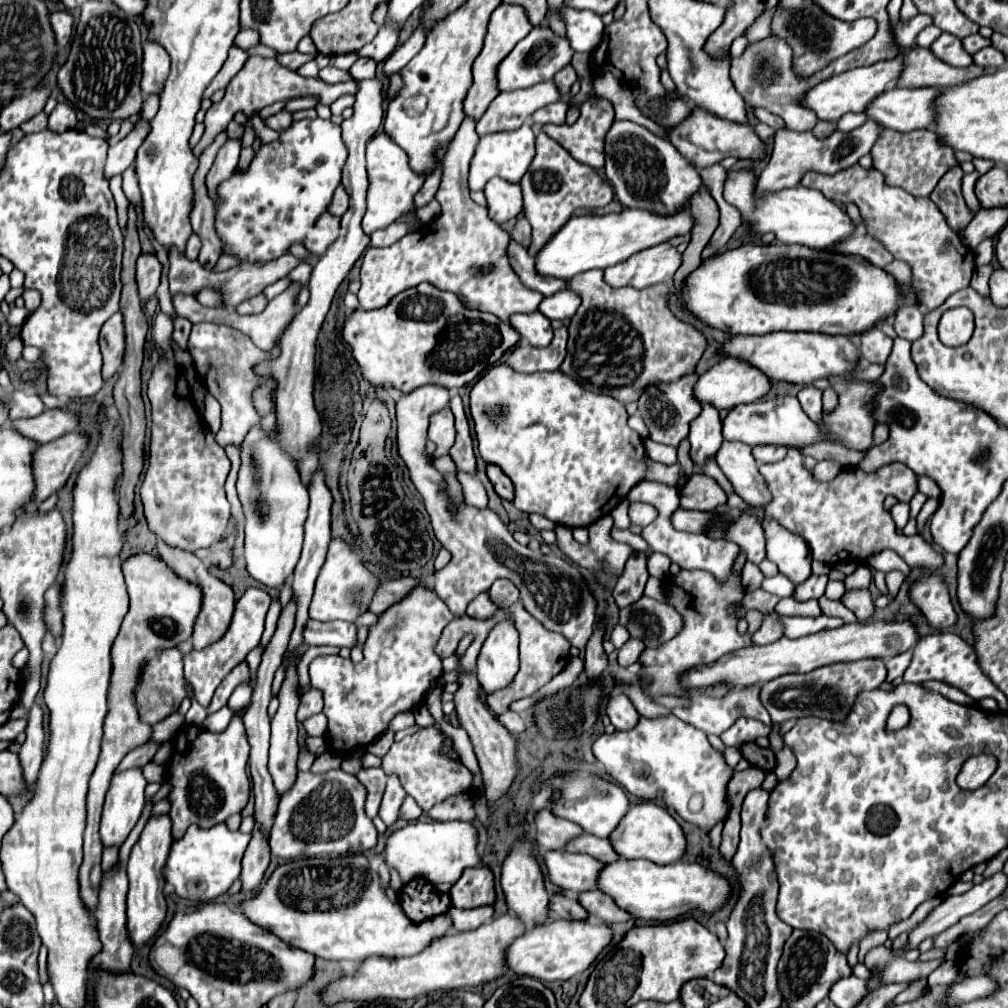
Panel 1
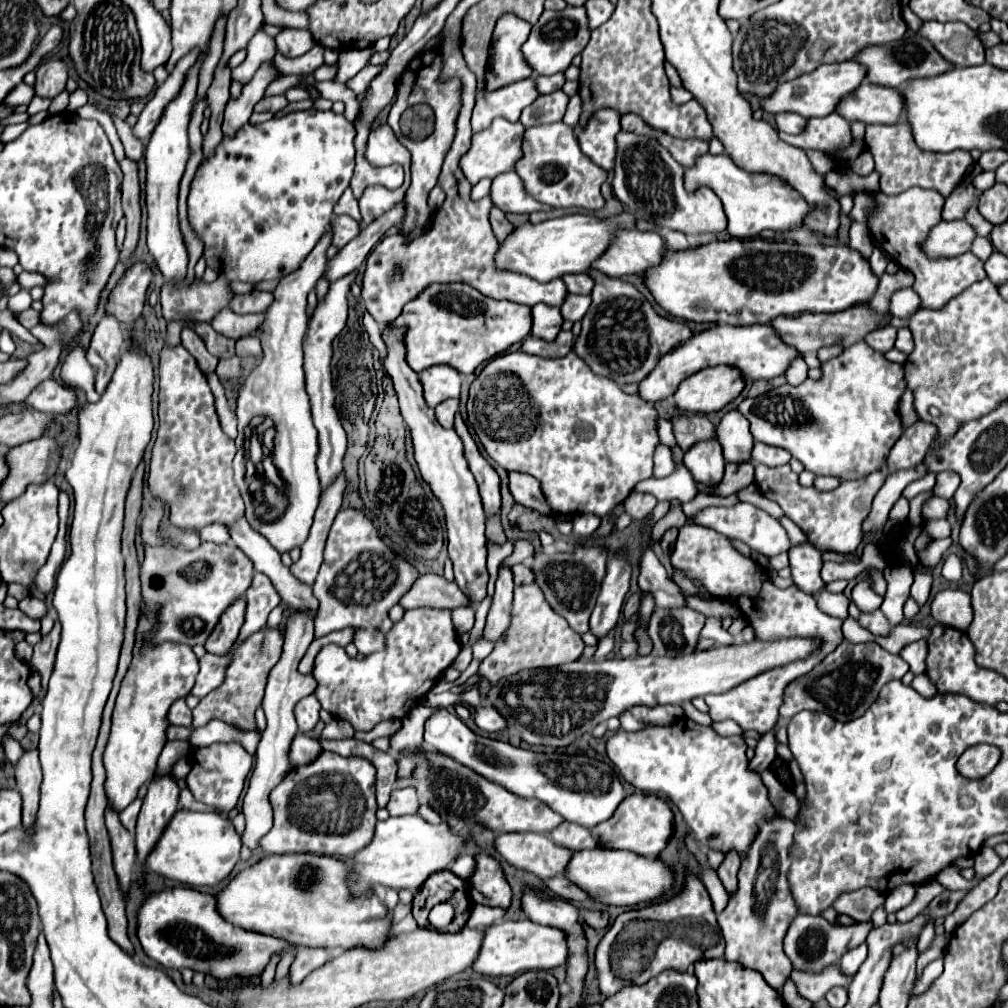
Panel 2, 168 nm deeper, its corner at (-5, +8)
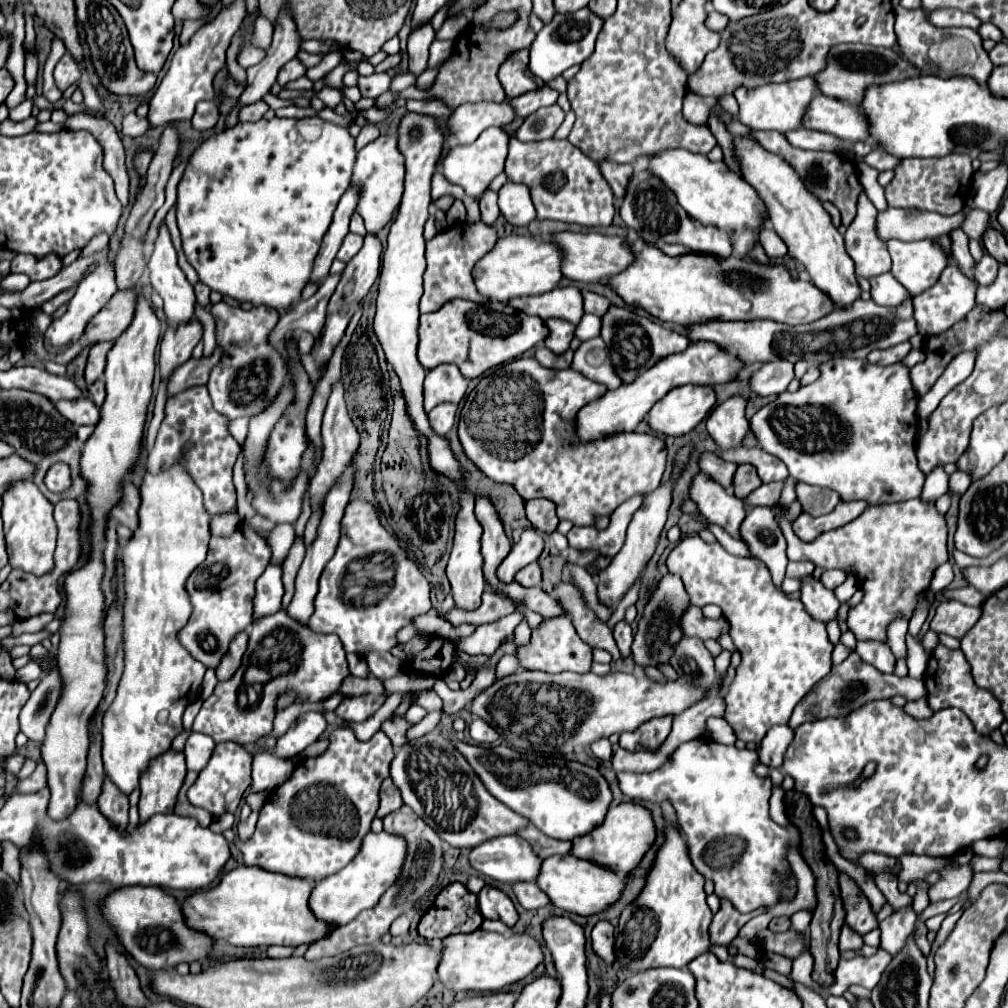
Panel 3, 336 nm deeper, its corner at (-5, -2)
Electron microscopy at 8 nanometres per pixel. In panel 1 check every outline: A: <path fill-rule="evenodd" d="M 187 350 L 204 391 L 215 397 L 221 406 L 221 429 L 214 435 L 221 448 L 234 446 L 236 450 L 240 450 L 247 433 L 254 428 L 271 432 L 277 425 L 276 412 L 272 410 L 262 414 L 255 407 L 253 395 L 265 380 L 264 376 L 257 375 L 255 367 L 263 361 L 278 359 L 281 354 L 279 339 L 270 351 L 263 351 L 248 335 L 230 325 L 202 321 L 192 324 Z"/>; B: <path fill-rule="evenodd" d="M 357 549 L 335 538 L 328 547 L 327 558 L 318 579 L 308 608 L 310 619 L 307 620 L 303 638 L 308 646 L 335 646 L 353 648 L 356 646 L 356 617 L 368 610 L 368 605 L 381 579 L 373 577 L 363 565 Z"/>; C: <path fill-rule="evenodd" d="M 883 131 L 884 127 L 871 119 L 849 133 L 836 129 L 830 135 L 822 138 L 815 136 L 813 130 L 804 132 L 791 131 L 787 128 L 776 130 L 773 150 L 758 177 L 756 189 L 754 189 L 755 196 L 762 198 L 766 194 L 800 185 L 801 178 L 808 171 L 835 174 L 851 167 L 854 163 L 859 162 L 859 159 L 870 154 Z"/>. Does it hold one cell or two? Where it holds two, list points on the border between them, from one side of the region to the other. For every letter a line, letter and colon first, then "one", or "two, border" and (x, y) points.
A: one
B: two, border (310, 619), (321, 621), (341, 619), (353, 622)
C: one

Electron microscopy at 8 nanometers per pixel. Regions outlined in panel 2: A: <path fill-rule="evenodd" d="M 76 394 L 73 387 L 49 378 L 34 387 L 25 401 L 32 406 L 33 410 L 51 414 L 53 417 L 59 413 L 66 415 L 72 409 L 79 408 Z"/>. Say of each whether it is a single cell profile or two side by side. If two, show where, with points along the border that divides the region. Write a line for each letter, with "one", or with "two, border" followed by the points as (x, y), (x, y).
A: one

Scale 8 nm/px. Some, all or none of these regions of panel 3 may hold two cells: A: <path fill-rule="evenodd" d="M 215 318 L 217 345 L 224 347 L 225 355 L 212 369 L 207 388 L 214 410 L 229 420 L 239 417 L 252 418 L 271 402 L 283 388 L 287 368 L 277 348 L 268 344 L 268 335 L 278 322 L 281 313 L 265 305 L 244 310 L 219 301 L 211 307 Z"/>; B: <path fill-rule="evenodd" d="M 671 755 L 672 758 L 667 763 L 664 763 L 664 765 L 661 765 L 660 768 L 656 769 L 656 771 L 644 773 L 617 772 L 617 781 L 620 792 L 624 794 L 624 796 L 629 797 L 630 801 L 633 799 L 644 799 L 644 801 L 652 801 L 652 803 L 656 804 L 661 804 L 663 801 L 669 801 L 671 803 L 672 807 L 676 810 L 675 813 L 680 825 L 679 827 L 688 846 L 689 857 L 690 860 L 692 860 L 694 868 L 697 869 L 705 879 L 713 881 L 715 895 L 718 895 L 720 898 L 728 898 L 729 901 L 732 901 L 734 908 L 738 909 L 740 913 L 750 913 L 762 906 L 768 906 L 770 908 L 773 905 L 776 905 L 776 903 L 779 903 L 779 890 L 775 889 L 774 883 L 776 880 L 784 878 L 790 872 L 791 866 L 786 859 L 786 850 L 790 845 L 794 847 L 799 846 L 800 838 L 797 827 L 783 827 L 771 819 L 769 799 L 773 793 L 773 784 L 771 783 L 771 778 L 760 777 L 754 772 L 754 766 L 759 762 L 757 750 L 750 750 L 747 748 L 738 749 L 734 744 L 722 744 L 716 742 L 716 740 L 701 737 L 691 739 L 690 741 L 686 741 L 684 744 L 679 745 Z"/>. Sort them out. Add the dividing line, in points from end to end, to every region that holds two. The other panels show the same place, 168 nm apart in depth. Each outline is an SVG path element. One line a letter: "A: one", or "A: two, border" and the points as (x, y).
A: one
B: one

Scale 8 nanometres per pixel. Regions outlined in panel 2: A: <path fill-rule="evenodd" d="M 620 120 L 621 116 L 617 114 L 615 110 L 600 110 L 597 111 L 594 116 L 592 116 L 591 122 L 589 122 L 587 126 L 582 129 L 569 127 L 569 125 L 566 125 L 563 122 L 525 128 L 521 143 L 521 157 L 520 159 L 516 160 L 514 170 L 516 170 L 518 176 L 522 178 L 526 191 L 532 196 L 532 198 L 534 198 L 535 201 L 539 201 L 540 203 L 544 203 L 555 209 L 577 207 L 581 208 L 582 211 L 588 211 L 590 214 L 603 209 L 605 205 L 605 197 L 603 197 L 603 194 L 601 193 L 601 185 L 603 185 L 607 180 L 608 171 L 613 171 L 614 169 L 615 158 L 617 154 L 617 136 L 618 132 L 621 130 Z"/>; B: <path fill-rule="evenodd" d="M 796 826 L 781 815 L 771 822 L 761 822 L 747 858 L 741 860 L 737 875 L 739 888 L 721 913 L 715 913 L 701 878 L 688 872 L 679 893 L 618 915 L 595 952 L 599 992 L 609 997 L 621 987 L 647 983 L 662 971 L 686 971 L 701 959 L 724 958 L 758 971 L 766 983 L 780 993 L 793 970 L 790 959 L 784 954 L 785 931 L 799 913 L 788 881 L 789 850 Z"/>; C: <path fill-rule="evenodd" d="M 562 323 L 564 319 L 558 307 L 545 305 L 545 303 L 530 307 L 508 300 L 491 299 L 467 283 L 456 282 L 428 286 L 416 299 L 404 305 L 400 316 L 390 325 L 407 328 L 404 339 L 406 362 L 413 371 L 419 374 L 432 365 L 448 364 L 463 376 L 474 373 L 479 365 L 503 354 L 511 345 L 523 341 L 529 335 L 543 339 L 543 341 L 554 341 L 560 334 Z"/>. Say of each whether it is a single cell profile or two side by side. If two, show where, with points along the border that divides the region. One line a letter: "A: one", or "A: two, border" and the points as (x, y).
A: two, border (576, 129), (574, 131), (580, 149), (607, 171)
B: two, border (717, 913), (716, 922), (724, 939), (723, 957)
C: two, border (531, 307), (531, 321), (530, 334)

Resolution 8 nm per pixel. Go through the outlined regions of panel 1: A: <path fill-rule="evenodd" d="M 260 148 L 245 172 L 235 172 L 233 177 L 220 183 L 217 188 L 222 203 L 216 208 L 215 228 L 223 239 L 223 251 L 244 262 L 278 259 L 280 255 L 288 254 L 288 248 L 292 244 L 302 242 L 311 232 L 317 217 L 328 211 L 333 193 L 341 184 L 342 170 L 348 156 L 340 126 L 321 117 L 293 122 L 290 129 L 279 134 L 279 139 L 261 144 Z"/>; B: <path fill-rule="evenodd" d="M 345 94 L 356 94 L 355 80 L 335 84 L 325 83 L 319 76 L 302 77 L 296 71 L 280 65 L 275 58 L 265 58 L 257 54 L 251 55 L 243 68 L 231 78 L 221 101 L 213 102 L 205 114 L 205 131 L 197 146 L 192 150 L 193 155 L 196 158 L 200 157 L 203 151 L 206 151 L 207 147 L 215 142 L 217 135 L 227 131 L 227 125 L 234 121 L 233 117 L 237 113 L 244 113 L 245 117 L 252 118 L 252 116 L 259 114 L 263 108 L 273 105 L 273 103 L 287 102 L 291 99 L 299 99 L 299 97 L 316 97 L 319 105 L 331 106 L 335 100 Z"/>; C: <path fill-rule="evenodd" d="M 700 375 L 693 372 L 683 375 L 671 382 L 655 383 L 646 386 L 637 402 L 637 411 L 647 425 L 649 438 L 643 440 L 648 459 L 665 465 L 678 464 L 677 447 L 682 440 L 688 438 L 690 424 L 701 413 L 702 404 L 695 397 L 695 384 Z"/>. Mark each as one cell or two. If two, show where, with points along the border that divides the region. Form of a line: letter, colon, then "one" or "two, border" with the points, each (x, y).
A: one
B: one
C: two, border (649, 438), (663, 443), (676, 448)

